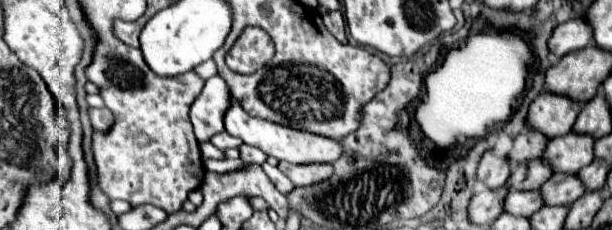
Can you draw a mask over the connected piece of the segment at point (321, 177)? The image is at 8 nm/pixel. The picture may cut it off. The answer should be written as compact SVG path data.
M280 162L278 168L294 182L294 186L314 186L318 182L326 182L334 172L330 164L290 164Z

